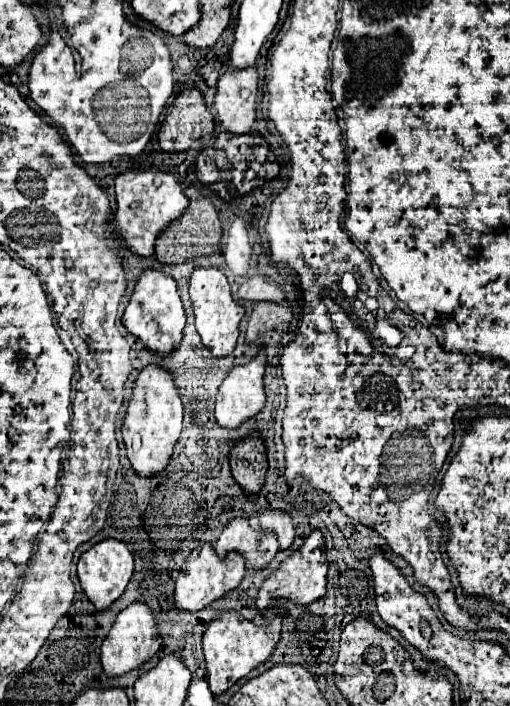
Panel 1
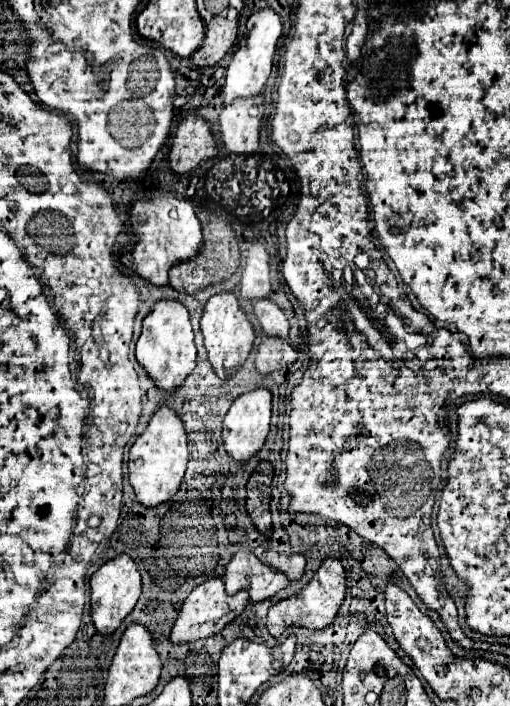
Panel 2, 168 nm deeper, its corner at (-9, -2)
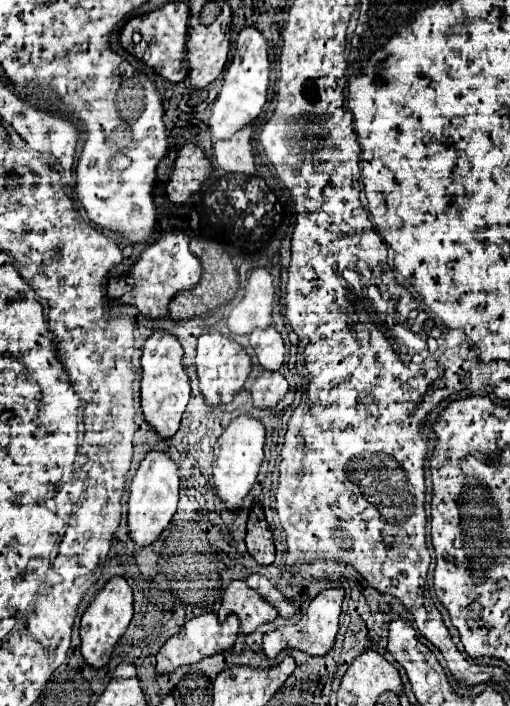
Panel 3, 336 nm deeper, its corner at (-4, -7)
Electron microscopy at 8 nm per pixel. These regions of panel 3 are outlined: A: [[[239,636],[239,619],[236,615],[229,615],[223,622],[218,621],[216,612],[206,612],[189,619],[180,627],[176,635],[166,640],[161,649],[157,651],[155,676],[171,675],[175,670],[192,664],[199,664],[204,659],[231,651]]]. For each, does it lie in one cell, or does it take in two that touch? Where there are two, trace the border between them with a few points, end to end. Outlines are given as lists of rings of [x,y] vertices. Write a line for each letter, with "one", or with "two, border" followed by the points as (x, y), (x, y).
A: one

